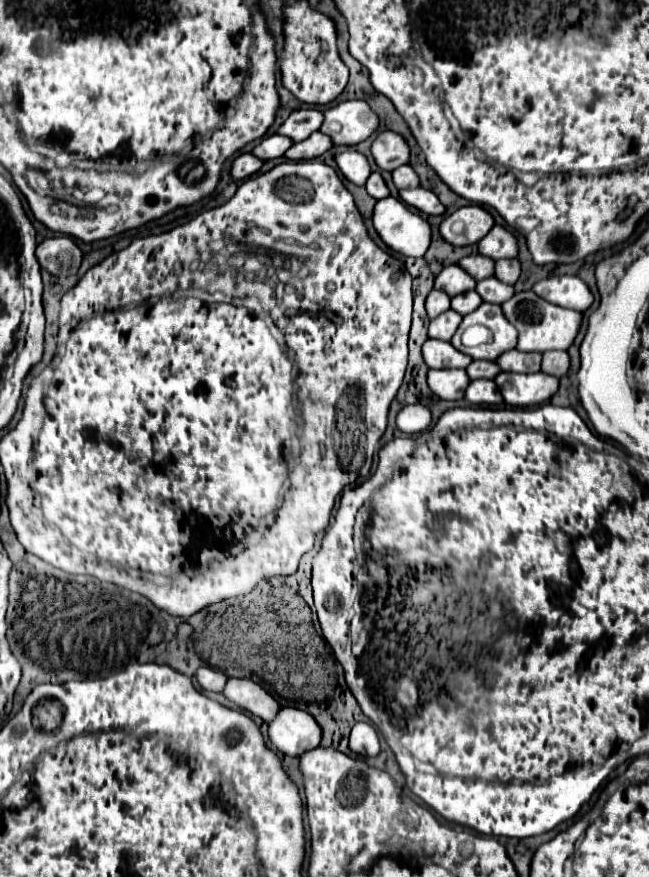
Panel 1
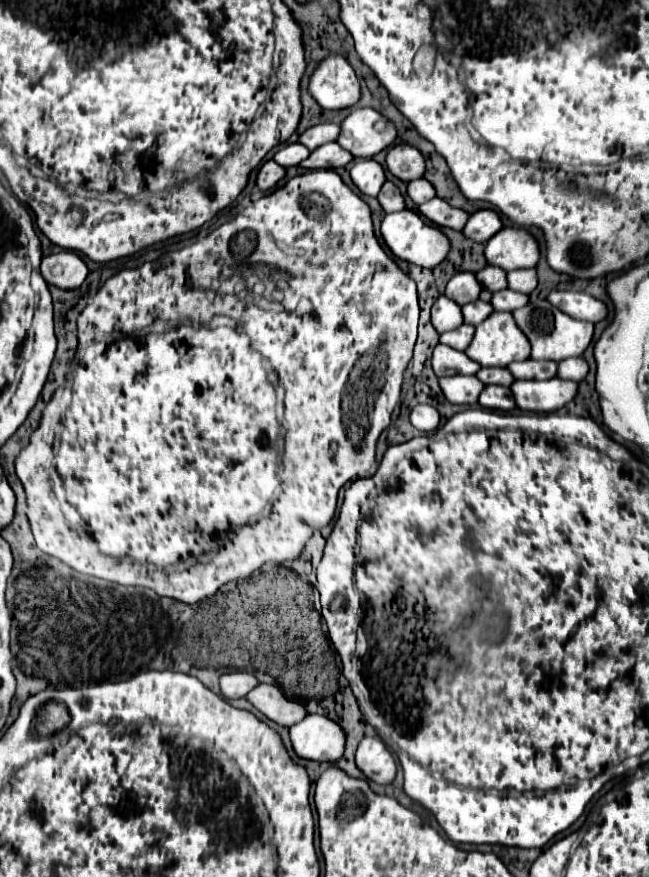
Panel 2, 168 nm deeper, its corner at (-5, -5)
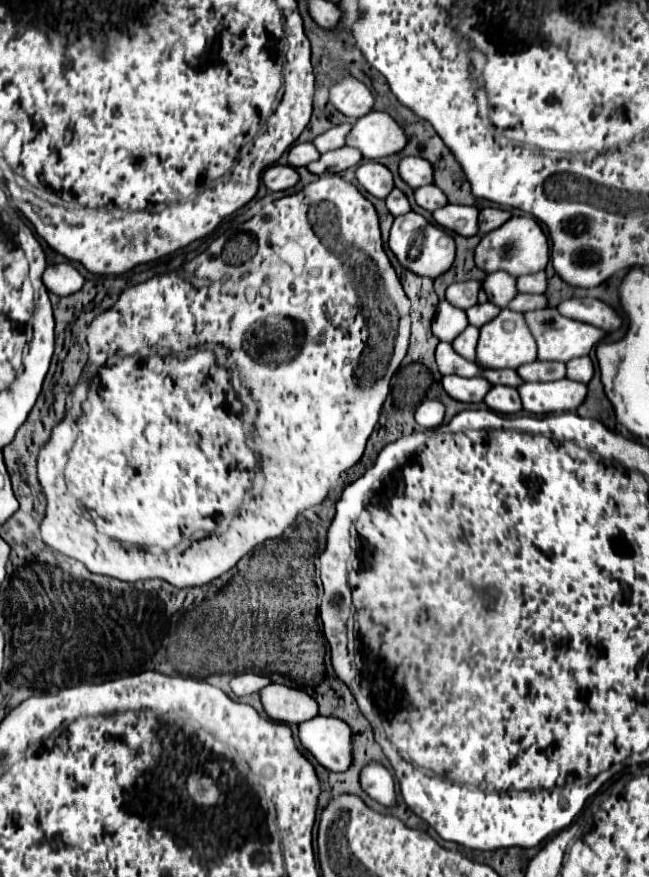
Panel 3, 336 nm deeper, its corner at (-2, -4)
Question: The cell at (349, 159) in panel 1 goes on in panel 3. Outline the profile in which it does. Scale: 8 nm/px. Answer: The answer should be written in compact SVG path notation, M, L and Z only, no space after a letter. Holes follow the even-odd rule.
M365 160L359 164L357 168L357 180L359 184L373 194L375 198L387 198L387 194L393 190L393 174L389 172L389 168L385 168L383 164L375 162L375 160Z

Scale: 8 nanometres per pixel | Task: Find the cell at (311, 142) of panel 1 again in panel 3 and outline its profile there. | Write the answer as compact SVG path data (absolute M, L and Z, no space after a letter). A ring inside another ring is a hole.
M343 146L339 150L321 154L321 158L317 162L311 162L307 166L307 170L313 174L319 174L319 176L321 174L339 174L351 166L357 166L361 160L363 160L363 154L359 150Z

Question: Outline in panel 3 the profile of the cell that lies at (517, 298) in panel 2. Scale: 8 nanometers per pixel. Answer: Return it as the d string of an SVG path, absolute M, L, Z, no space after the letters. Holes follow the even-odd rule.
M517 294L513 298L513 302L509 304L511 310L517 310L517 312L529 312L529 310L541 310L541 308L547 308L547 296L543 294Z

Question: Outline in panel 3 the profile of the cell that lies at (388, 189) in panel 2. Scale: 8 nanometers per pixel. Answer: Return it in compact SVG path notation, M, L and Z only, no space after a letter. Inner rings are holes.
M395 188L395 190L385 198L385 202L387 202L387 208L389 208L389 212L391 212L393 216L403 216L403 214L411 212L411 204L409 204L407 196L405 196L399 188Z

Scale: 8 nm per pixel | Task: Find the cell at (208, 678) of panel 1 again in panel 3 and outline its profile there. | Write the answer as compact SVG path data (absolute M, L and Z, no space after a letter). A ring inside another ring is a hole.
M239 674L231 680L231 690L237 694L237 696L247 696L247 694L253 694L253 692L259 692L263 686L269 686L271 684L271 678L267 676L259 676L259 674Z

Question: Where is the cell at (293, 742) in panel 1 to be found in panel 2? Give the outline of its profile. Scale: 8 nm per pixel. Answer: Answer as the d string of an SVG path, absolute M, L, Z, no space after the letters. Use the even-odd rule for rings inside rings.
M306 715L288 733L296 755L302 759L334 763L342 757L344 731L324 715Z

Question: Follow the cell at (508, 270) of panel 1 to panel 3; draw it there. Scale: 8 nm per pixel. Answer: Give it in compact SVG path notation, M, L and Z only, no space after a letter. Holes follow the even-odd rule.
M535 272L535 274L529 274L529 276L517 278L517 290L529 292L529 294L545 294L545 290L547 290L545 272Z

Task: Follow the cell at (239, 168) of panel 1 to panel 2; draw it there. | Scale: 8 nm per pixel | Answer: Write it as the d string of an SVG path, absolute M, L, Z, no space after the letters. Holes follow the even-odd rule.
M266 161L266 163L260 167L258 175L256 175L256 185L258 185L262 191L268 191L268 189L272 189L284 175L286 175L286 169L284 169L284 167L280 167L276 161Z

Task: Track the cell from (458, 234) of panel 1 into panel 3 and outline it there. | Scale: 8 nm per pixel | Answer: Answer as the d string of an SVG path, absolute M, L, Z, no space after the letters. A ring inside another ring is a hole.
M485 208L479 214L479 232L487 234L495 228L499 228L501 224L505 224L511 218L509 210L501 210L501 208Z

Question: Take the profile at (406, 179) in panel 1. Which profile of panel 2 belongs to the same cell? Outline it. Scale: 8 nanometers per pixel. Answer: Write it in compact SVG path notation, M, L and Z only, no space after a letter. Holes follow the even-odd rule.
M414 179L414 181L408 183L408 197L410 197L416 205L432 199L434 195L436 195L436 191L434 191L434 187L432 187L426 179Z

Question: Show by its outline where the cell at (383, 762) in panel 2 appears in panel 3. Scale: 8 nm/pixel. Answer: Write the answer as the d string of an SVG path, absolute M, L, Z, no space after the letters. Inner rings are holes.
M367 764L361 772L361 788L379 804L393 808L397 806L397 796L395 796L395 782L391 774L381 766L381 764Z

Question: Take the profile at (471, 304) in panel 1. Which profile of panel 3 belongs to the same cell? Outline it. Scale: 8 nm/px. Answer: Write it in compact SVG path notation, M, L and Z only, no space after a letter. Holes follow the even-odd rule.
M485 302L485 304L475 304L473 308L469 308L467 310L467 318L469 318L469 324L481 328L483 324L491 322L499 312L501 312L501 308L497 308L491 302Z

